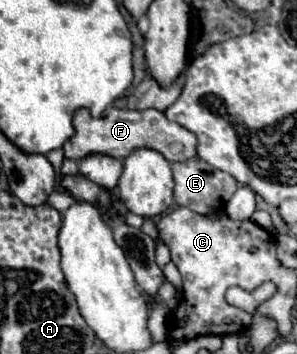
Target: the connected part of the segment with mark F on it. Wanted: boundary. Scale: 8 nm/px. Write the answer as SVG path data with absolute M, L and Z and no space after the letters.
M109 108L99 118L91 118L87 110L79 110L75 120L75 136L63 144L65 156L71 160L81 160L87 154L109 154L113 158L125 160L137 148L151 148L165 156L167 162L187 162L197 158L197 136L185 130L177 122L167 120L159 110L121 110Z

